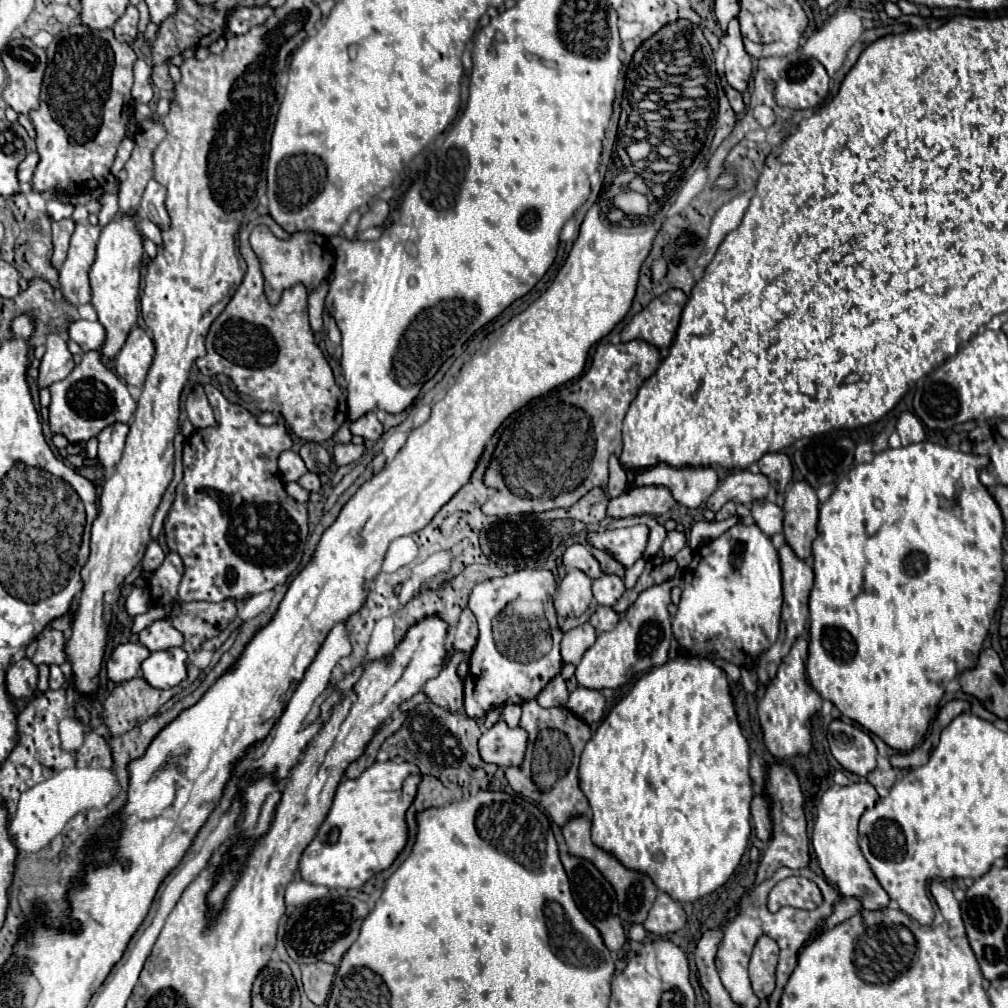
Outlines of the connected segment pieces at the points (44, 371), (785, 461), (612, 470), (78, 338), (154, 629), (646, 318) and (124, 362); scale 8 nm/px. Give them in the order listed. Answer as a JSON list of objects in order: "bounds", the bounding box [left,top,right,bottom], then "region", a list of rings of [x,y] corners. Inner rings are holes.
[{"bounds":[37,333,75,387],"region":[[[49,333],[45,345],[47,345],[47,351],[45,351],[43,359],[41,359],[39,379],[37,379],[39,387],[61,381],[75,367],[73,355],[71,355],[71,351],[67,347],[67,339],[61,333]]]},{"bounds":[757,453,793,493],"region":[[[767,453],[757,465],[777,493],[783,493],[787,489],[793,475],[793,467],[785,453]]]},{"bounds":[607,457,627,497],"region":[[[609,457],[609,483],[607,483],[607,497],[619,497],[627,491],[627,473],[619,465],[617,457]]]},{"bounds":[69,321,105,351],"region":[[[75,321],[69,327],[69,337],[81,345],[83,351],[101,349],[105,343],[105,327],[99,321]]]},{"bounds":[139,619,183,651],"region":[[[159,619],[139,633],[139,641],[149,651],[165,651],[171,647],[181,647],[183,635],[167,619]]]},{"bounds":[621,289,687,349],"region":[[[671,289],[661,297],[653,299],[641,313],[637,313],[629,325],[621,331],[621,341],[643,339],[657,349],[667,349],[679,327],[679,317],[687,295],[681,289]]]},{"bounds":[115,327,155,387],"region":[[[133,327],[123,349],[117,355],[115,371],[127,385],[141,387],[151,367],[153,355],[155,355],[155,343],[151,335],[141,327]]]}]

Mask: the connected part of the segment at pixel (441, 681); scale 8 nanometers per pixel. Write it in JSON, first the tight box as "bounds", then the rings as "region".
{"bounds":[423,653,469,711],"region":[[[455,653],[455,661],[451,661],[451,665],[447,665],[447,669],[443,669],[443,673],[439,673],[439,677],[431,679],[425,683],[423,693],[427,695],[427,699],[447,711],[461,711],[463,709],[463,683],[455,673],[455,665],[459,661],[467,661],[469,655],[467,653]]]}

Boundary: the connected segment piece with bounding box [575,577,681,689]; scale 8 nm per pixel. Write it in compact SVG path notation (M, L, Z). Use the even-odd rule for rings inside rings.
M675 577L663 585L645 589L637 601L627 609L623 623L619 623L611 633L601 633L591 649L583 655L577 665L575 679L581 687L587 689L617 689L633 679L637 673L649 671L669 661L669 643L671 643L671 619L669 619L669 601L671 587L681 585Z

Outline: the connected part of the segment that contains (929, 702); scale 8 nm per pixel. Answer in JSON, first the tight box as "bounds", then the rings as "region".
{"bounds":[807,441,1005,751],"region":[[[921,441],[911,443],[899,449],[885,449],[875,455],[871,463],[861,463],[849,471],[847,477],[841,479],[831,493],[831,497],[819,507],[819,525],[817,537],[813,541],[813,573],[815,585],[809,596],[809,631],[811,641],[807,658],[807,679],[811,687],[827,701],[831,701],[845,717],[857,721],[867,731],[881,737],[889,747],[897,751],[911,751],[921,745],[929,723],[933,719],[933,711],[937,709],[945,687],[951,679],[955,679],[963,669],[975,665],[981,645],[987,637],[991,619],[1001,601],[1001,585],[1005,581],[1005,573],[1001,567],[1003,549],[1003,517],[999,505],[993,501],[989,491],[979,481],[979,471],[989,465],[987,455],[971,455],[963,453],[957,447]]]}

